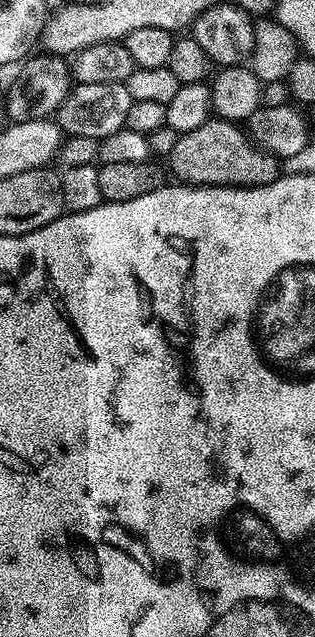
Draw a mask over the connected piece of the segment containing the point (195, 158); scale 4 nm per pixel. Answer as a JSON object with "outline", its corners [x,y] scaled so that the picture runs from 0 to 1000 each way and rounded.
{"outline":[[[657,185],[622,204],[575,209],[540,232],[537,268],[546,276],[552,268],[549,281],[619,295],[810,295],[879,283],[886,253],[756,201],[740,188]]]}

